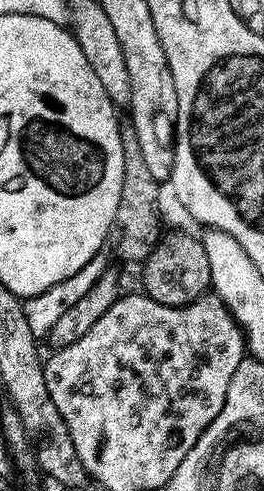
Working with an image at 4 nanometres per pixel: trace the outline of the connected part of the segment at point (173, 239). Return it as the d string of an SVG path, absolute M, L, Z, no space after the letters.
M174 230L163 233L152 252L141 263L142 286L147 298L155 306L186 306L195 302L202 294L211 289L208 252L204 252L201 237L193 238L190 234L181 234Z

